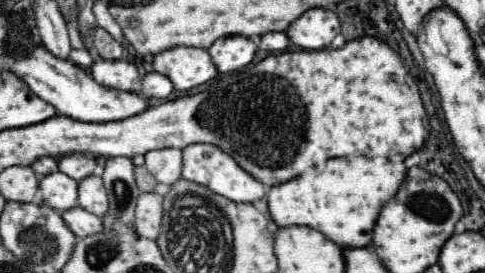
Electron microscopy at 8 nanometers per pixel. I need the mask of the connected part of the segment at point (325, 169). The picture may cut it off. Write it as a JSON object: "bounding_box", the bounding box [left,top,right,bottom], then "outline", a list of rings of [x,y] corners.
{"bounding_box":[268,158,406,248],"outline":[[[332,158],[326,160],[326,164],[314,166],[312,170],[296,176],[294,180],[278,188],[272,188],[268,192],[268,214],[278,227],[290,226],[290,224],[310,226],[320,230],[326,238],[330,238],[336,244],[362,248],[372,240],[372,228],[378,220],[382,206],[400,190],[404,178],[406,178],[406,166],[398,158],[390,158],[386,162],[380,162],[378,158],[354,158],[354,160]]]}

